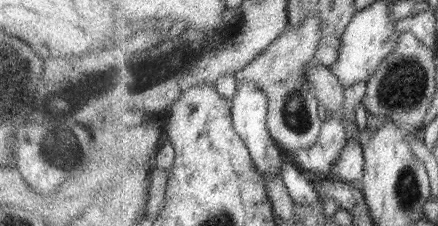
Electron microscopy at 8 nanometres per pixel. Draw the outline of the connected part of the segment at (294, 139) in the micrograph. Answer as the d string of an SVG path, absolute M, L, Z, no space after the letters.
M318 18L307 19L299 27L288 26L265 52L234 74L237 81L255 82L259 90L269 96L267 122L270 134L287 156L314 146L325 122L319 112L319 100L305 80L307 65L316 62L315 55L323 38L322 29L322 20Z

